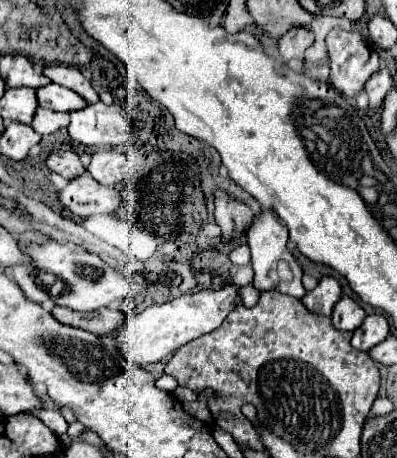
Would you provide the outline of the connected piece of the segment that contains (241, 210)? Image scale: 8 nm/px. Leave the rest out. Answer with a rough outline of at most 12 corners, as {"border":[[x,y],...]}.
{"border":[[216,191],[214,219],[224,243],[248,231],[254,213]]}

